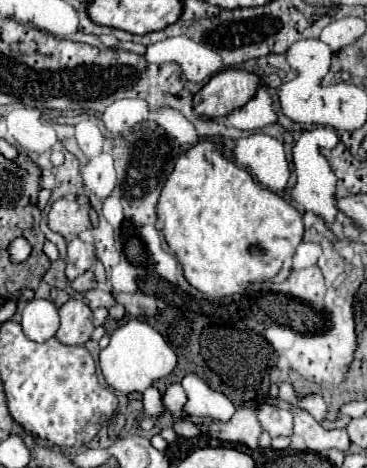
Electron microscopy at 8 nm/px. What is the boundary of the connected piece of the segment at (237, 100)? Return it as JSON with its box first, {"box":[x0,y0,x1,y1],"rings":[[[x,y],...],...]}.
{"box":[193,68,261,118],"rings":[[[227,68],[223,72],[219,72],[217,76],[213,76],[193,98],[193,110],[197,114],[205,114],[209,118],[223,118],[229,116],[233,110],[243,108],[255,94],[257,88],[261,86],[261,78],[257,78],[257,74],[251,74],[247,70],[237,70],[237,68]]]}

